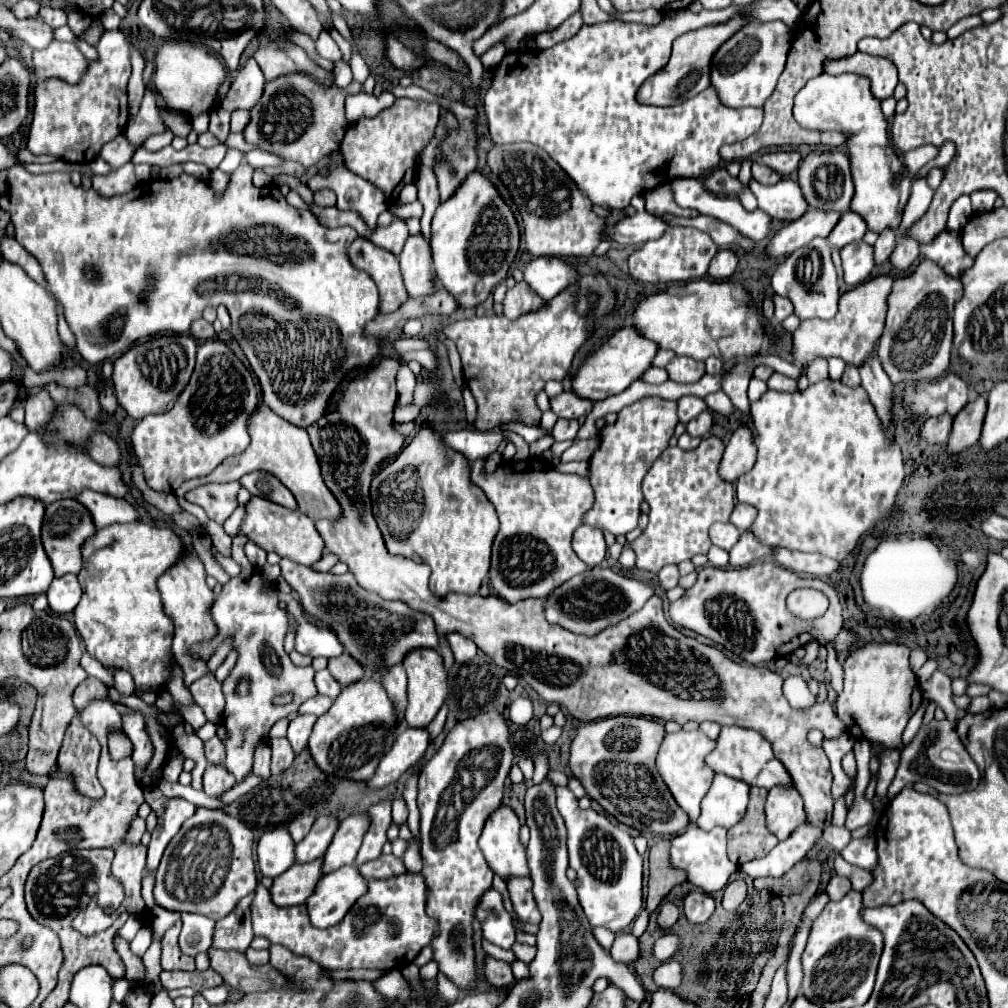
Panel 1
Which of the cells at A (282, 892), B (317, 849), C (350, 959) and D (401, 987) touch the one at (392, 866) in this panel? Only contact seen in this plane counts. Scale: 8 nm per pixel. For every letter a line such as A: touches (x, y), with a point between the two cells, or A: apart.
A: apart
B: apart
C: touches (386, 878)
D: apart

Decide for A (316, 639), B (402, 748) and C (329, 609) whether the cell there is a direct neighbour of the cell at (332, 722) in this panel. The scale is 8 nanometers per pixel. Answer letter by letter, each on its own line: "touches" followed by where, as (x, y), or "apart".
A: apart
B: touches (382, 757)
C: touches (372, 678)

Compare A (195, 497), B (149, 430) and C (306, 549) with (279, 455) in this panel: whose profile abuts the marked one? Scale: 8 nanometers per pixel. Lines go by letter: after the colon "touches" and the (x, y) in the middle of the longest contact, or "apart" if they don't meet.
A: touches (210, 483)
B: touches (226, 457)
C: touches (305, 513)

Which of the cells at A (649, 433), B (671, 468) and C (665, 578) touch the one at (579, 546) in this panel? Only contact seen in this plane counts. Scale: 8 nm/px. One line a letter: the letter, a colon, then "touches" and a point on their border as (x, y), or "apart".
A: touches (592, 525)
B: apart
C: apart

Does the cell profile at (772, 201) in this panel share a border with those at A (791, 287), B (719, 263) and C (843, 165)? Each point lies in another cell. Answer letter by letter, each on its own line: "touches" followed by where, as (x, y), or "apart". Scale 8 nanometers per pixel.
A: apart
B: apart
C: touches (801, 191)

